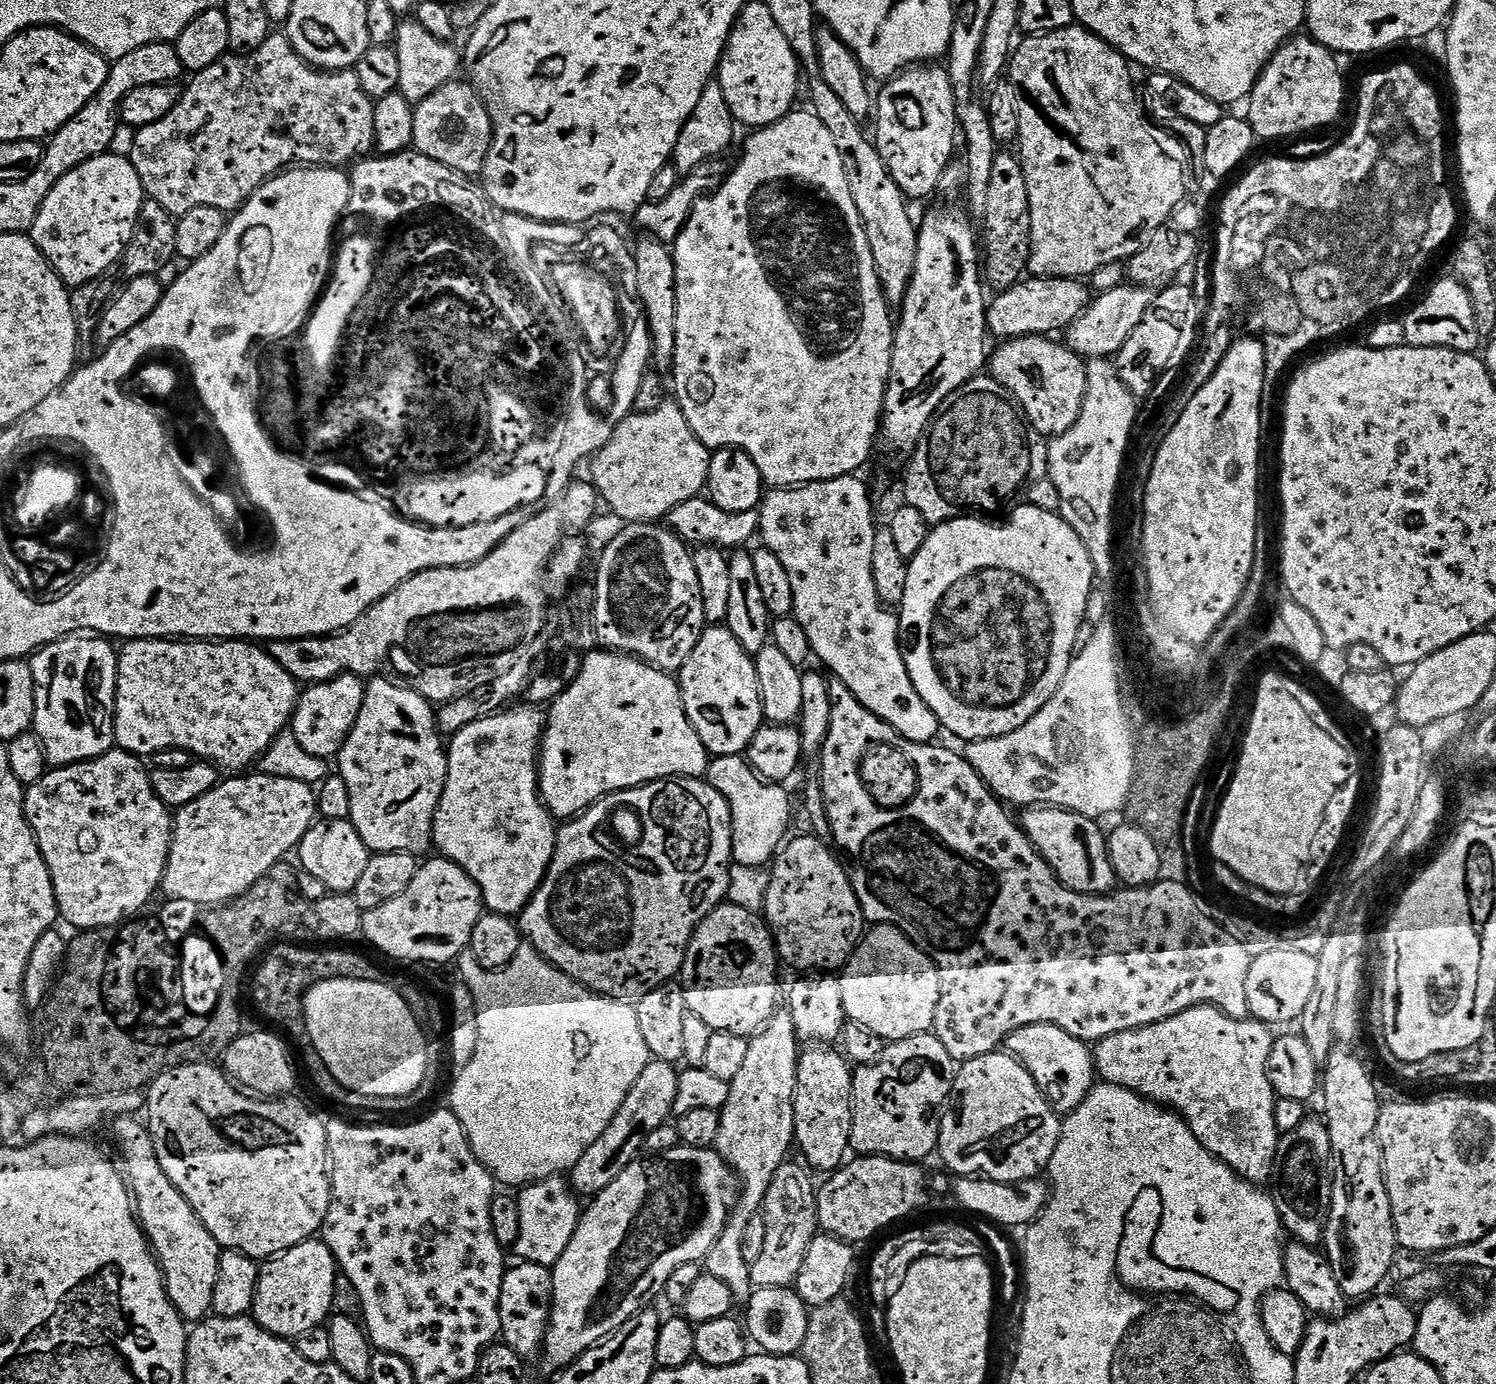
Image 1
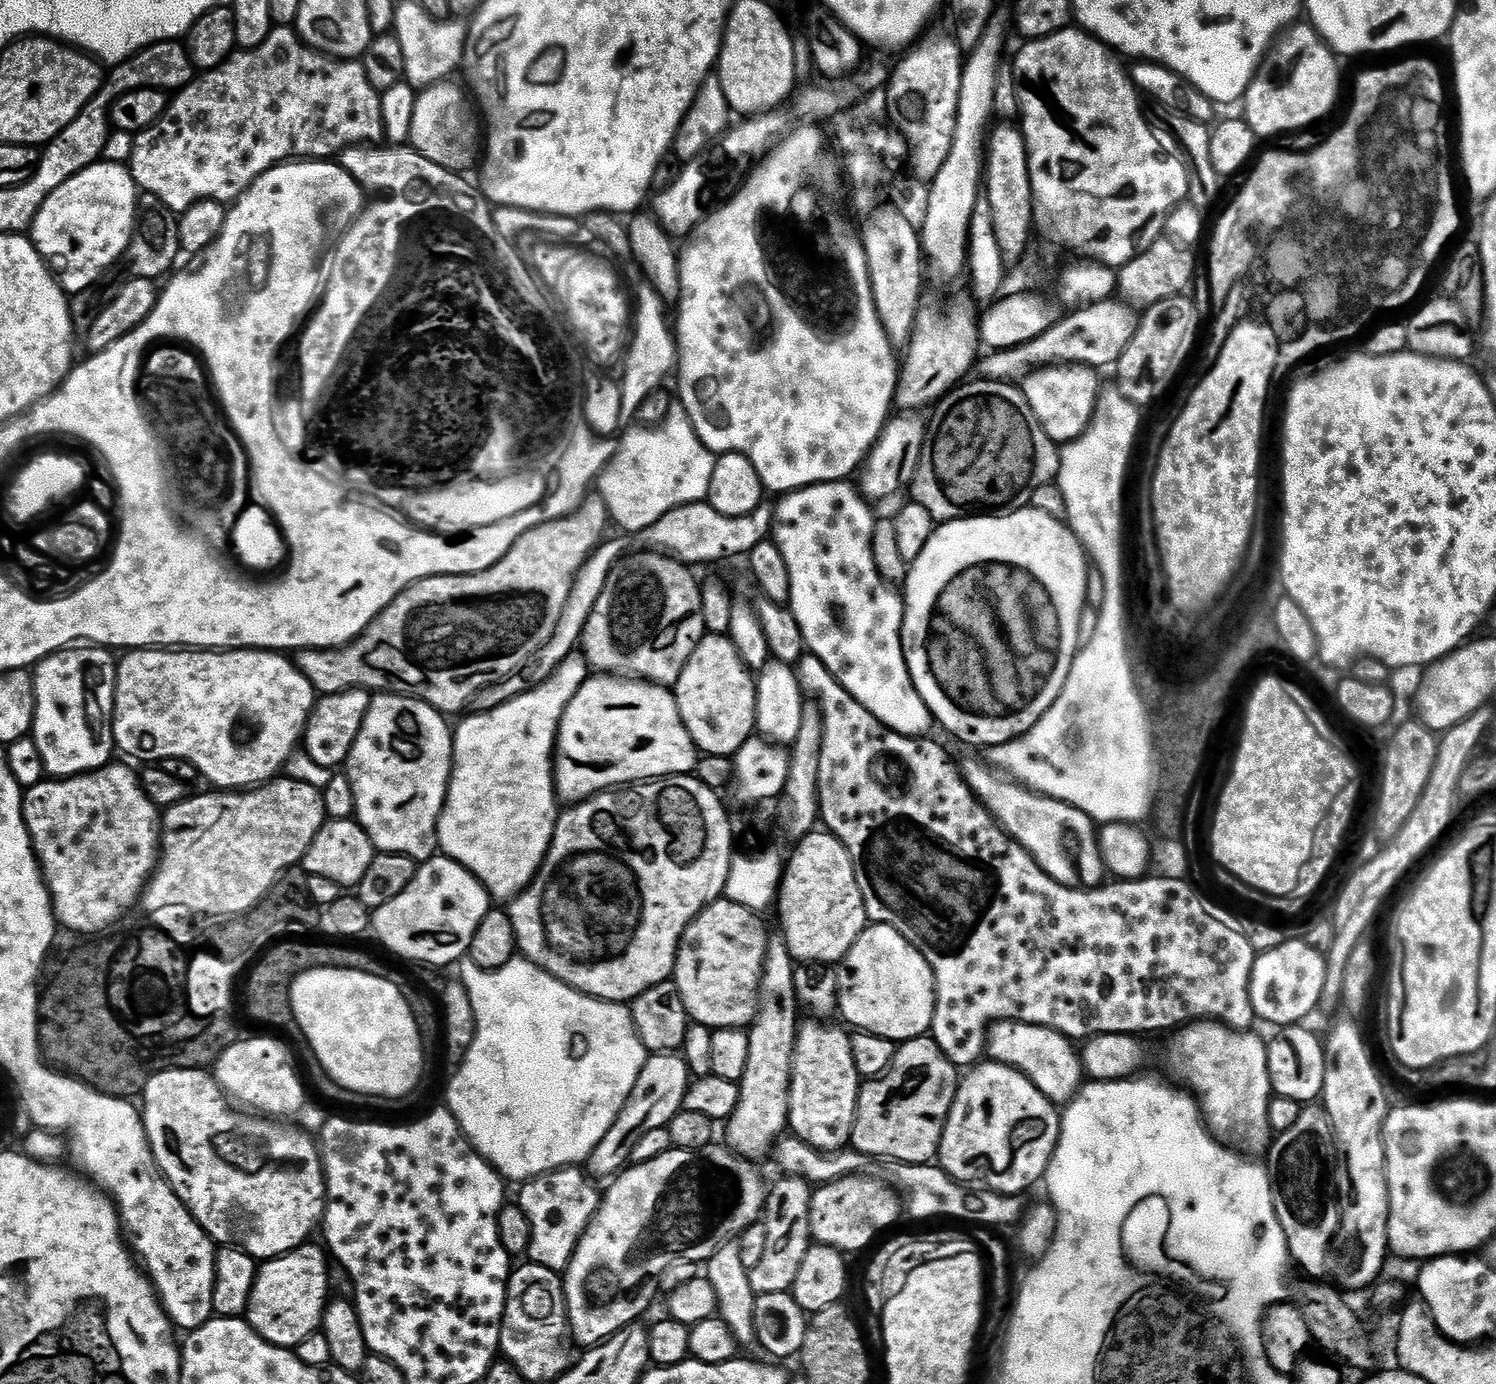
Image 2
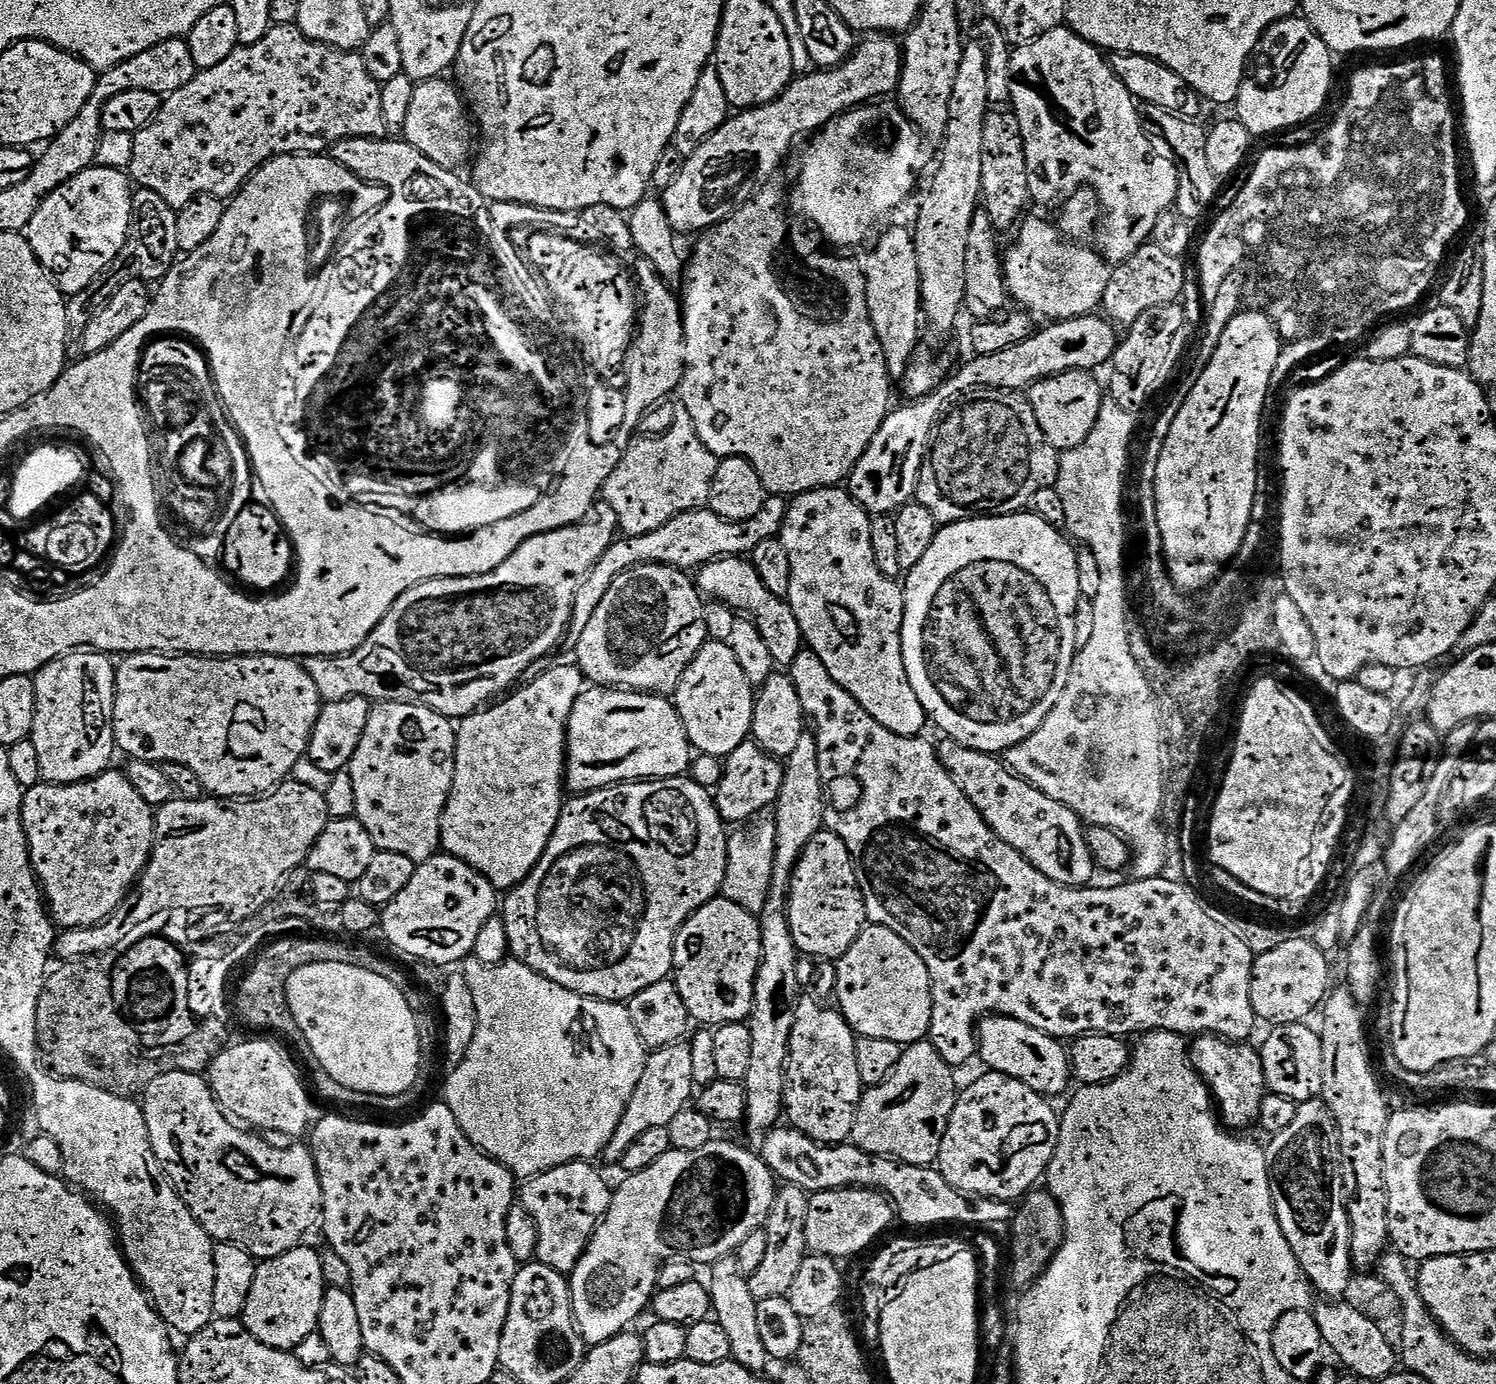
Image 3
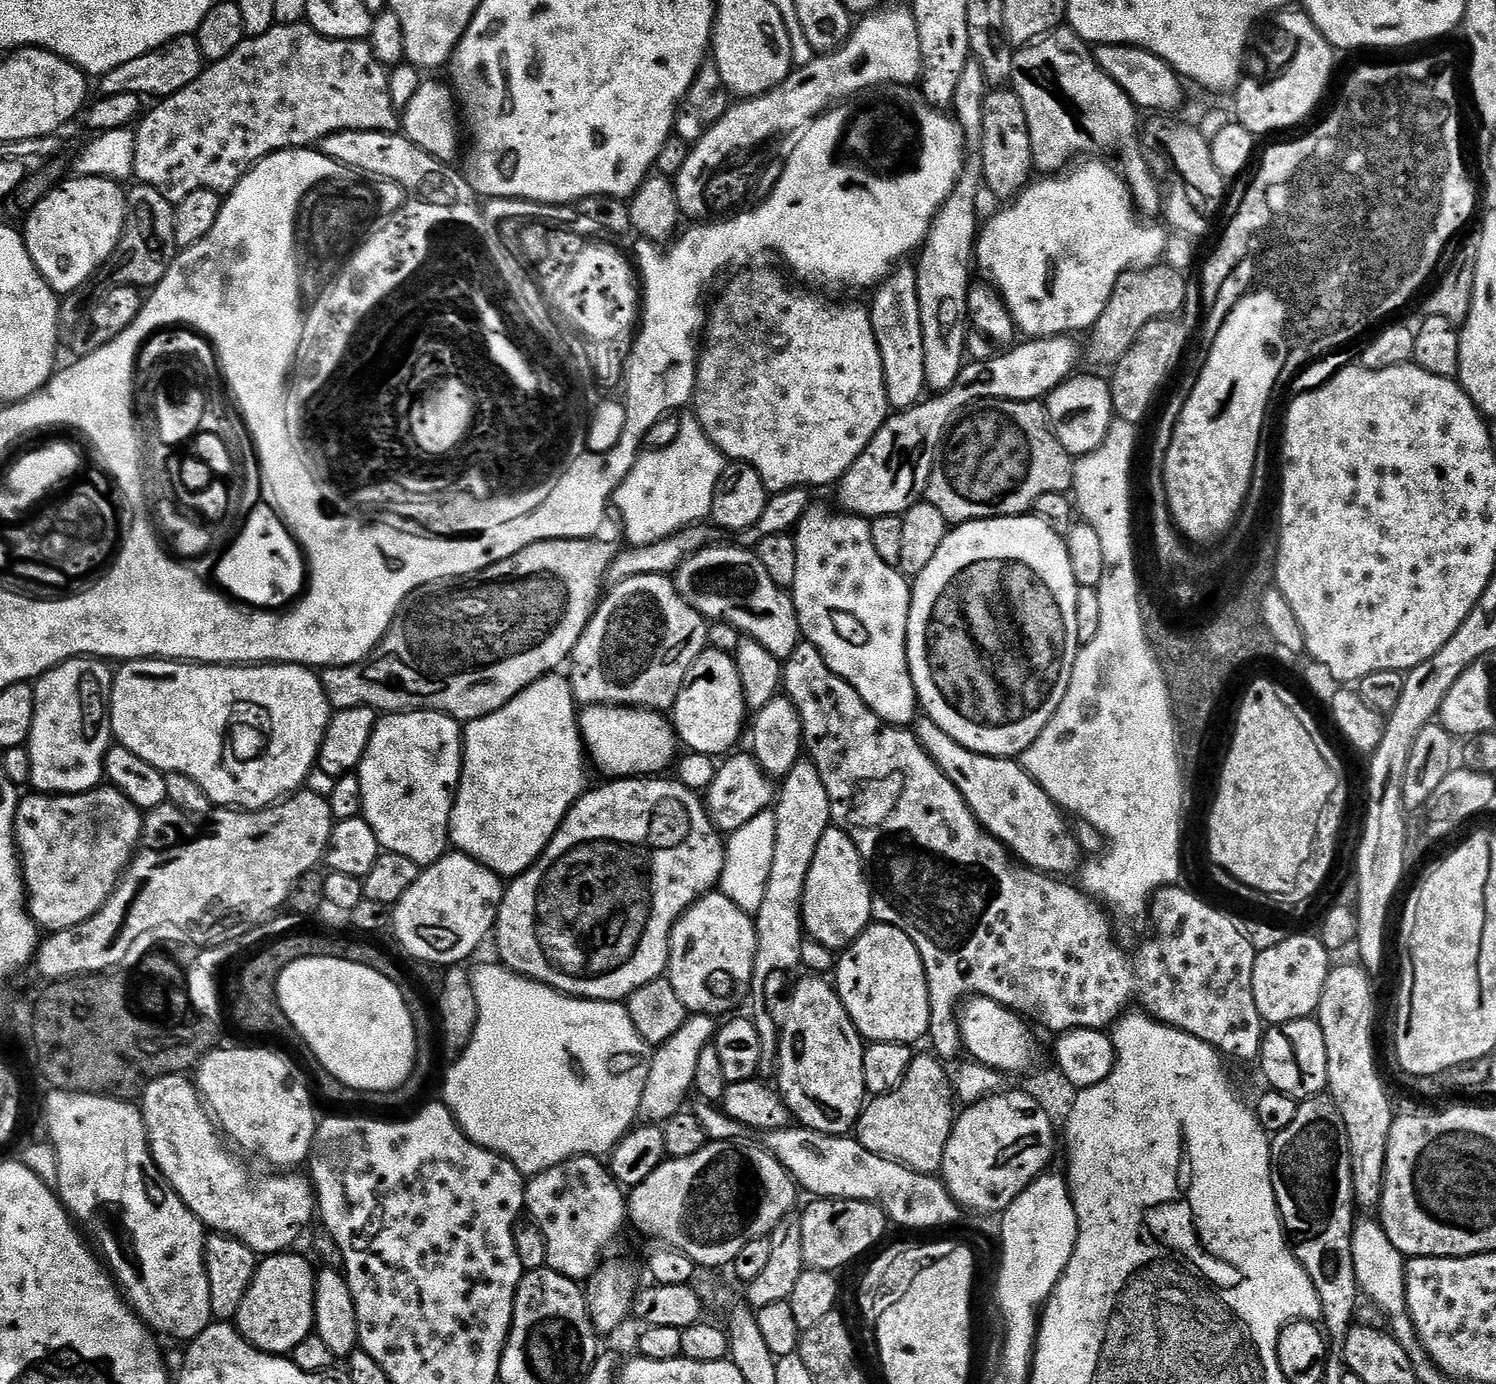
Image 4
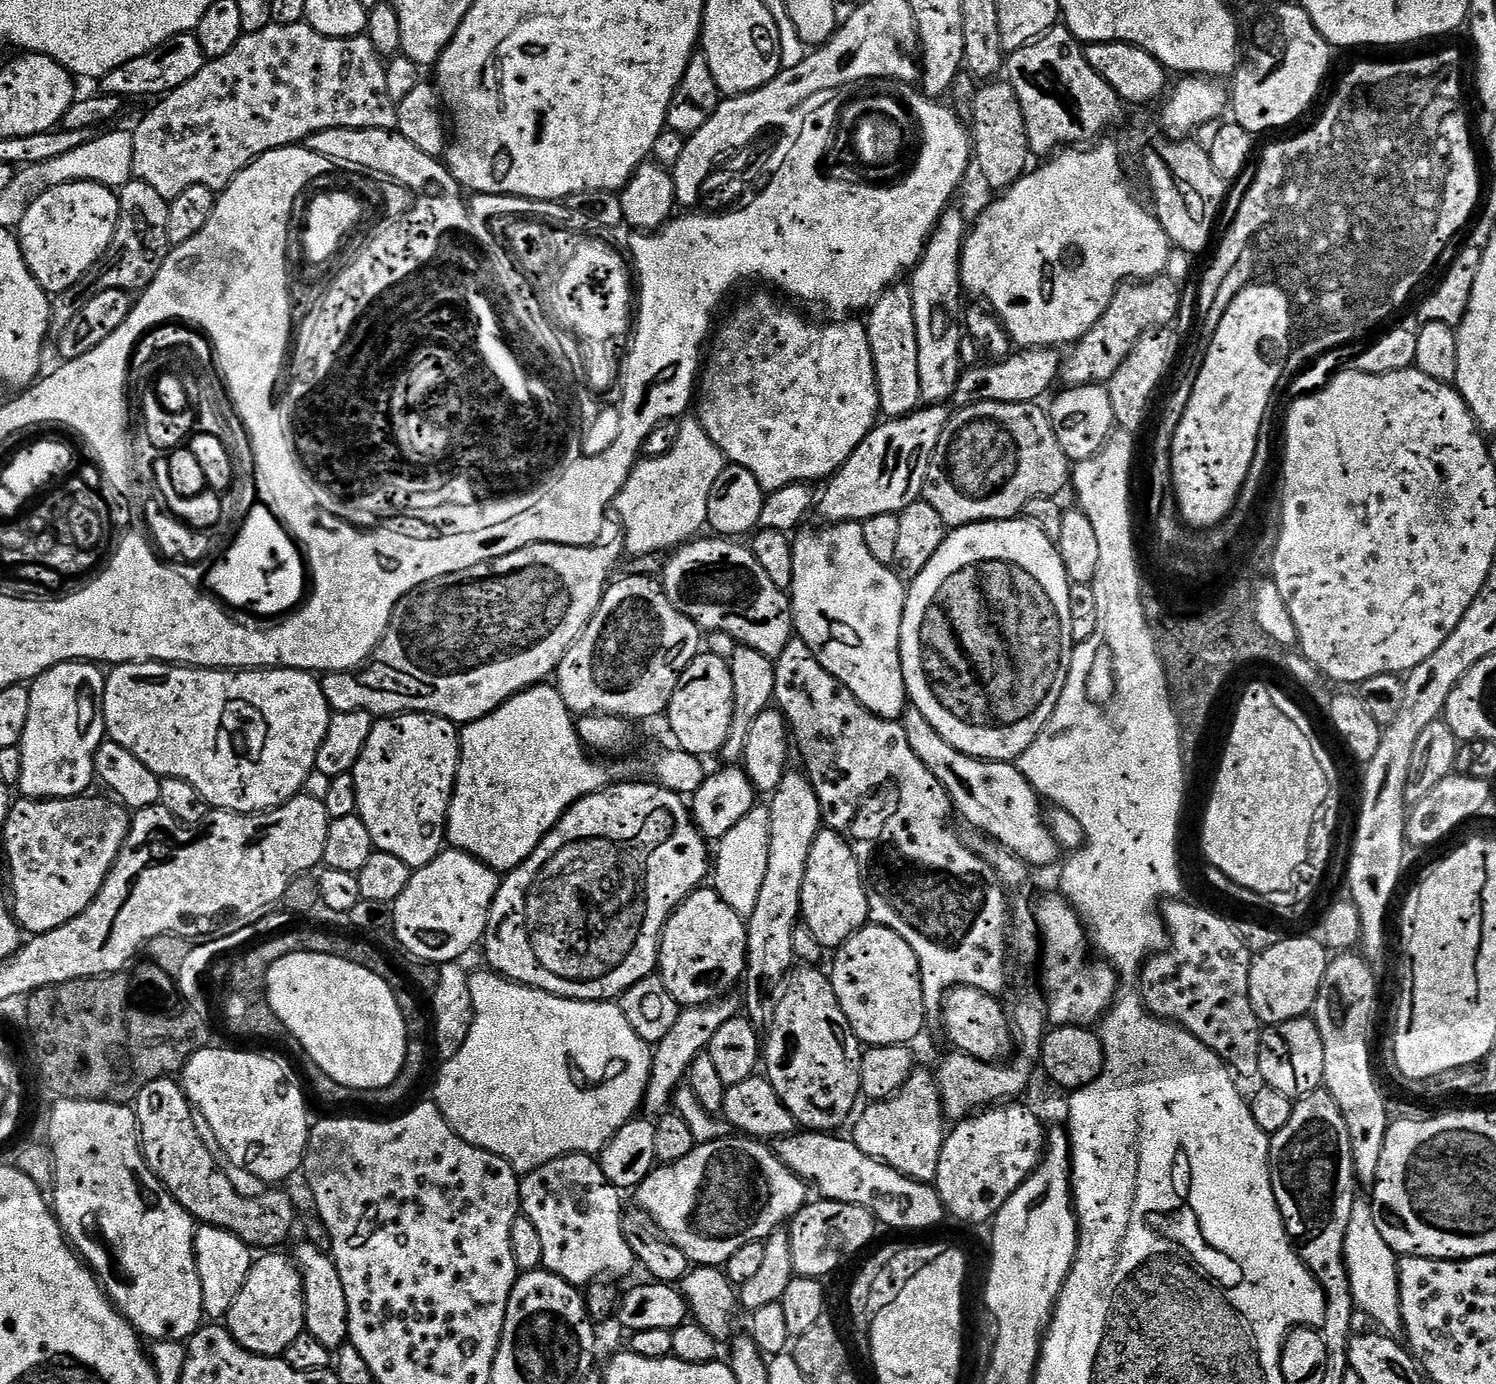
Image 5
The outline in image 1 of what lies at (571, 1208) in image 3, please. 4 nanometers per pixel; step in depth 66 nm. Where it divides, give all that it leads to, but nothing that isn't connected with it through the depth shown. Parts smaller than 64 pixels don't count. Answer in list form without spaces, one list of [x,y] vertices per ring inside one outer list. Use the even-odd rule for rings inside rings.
[[[563,1175],[549,1176],[535,1184],[521,1187],[518,1192],[520,1206],[520,1229],[514,1245],[514,1252],[526,1264],[540,1264],[551,1269],[558,1262],[582,1215],[582,1204],[574,1195],[569,1181]]]

